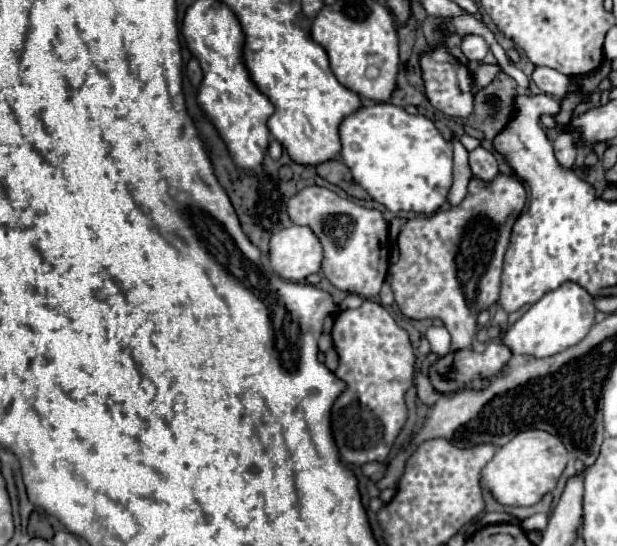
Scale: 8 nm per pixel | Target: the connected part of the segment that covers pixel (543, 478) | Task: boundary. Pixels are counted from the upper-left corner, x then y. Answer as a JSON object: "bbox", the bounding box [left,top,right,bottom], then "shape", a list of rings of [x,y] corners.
{"bbox":[481,429,567,507],"shape":[[[531,429],[521,431],[513,441],[499,447],[493,459],[481,471],[481,485],[493,495],[501,505],[529,507],[539,503],[547,493],[551,493],[567,465],[567,449],[551,433]]]}

